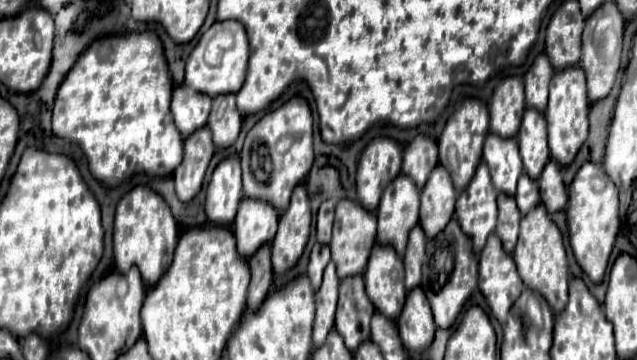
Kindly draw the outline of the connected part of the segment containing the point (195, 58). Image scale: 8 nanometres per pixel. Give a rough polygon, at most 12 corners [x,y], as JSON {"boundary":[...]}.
{"boundary":[[215,21],[185,65],[185,85],[237,93],[249,45],[239,21]]}

